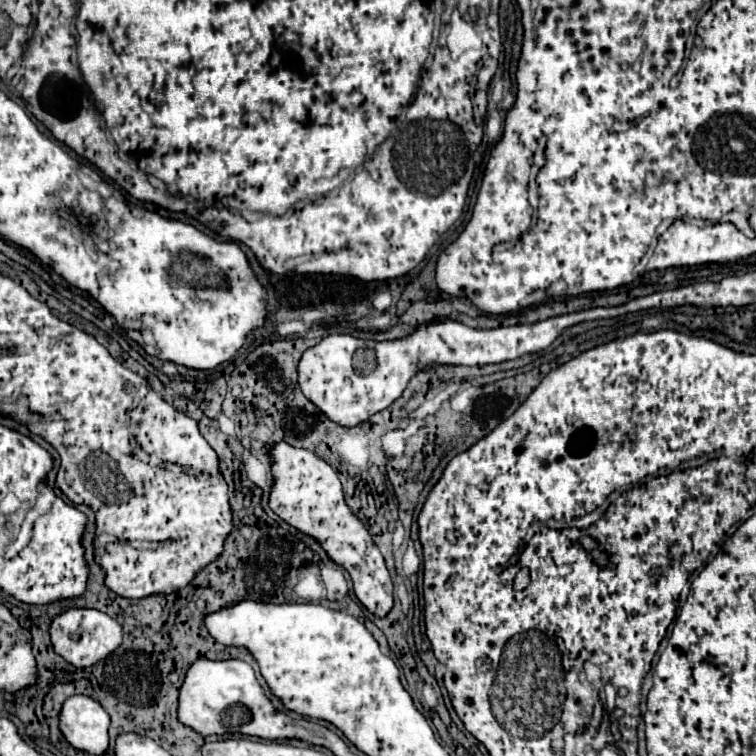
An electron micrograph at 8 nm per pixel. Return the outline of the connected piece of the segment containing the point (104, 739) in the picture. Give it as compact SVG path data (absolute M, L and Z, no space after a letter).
M72 695L60 709L60 731L66 741L86 753L100 755L108 749L110 717L88 695Z

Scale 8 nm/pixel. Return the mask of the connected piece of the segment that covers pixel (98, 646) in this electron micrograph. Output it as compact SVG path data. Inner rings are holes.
M68 609L60 613L52 625L50 625L50 643L54 651L64 657L74 667L90 667L96 661L104 659L108 653L112 653L122 643L122 629L120 625L110 619L108 615L102 615L94 609ZM66 623L82 625L82 627L66 627Z

